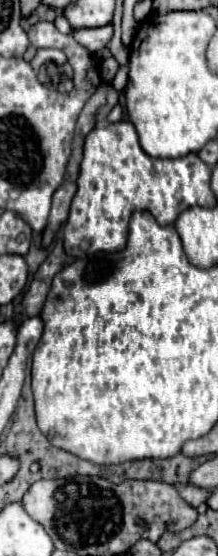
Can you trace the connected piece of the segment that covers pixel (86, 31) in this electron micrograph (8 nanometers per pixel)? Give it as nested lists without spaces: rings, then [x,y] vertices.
[[[105,24],[99,28],[81,28],[81,30],[75,30],[73,36],[81,46],[85,46],[87,50],[91,50],[95,54],[109,44],[109,40],[113,36],[113,24]]]

